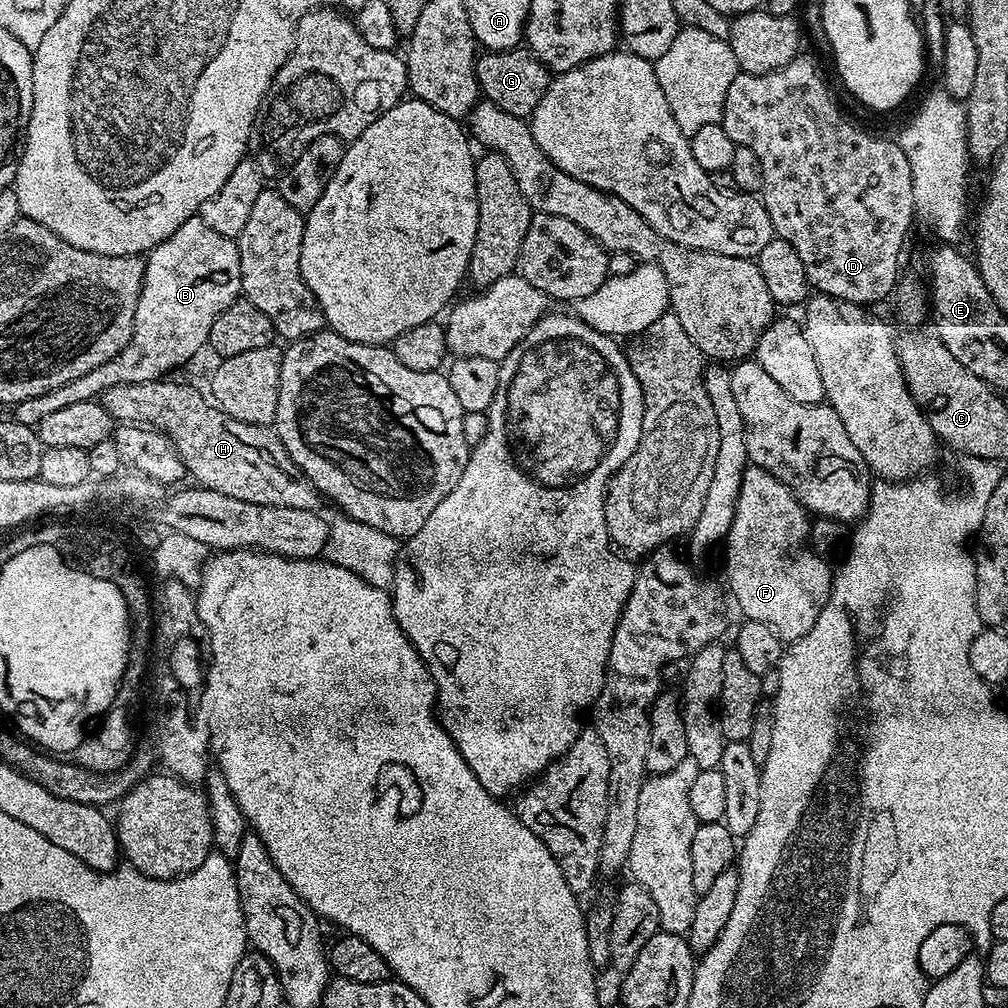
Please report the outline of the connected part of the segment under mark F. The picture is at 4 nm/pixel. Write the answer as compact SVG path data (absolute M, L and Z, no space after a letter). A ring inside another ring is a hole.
M749 466L742 474L742 490L738 490L738 506L734 514L734 522L728 531L728 539L724 552L724 572L728 575L728 588L732 591L732 596L736 599L736 604L740 607L741 617L744 620L753 620L754 622L762 622L762 626L770 626L770 630L774 630L774 634L778 634L781 642L791 642L802 638L810 630L810 626L814 626L814 622L818 620L818 614L822 610L822 606L826 606L826 602L830 598L830 590L832 589L833 569L828 569L829 561L825 557L815 552L809 543L810 520L804 511L804 507L796 501L794 494L782 482L778 482L778 478L774 478L774 474L770 474L766 470Z

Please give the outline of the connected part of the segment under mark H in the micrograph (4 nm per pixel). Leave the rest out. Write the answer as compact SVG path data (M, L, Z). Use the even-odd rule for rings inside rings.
M161 378L150 382L126 382L110 386L102 397L106 411L113 421L145 425L164 433L172 440L177 454L185 466L187 475L199 487L218 490L218 494L230 494L230 498L239 498L241 502L254 502L258 506L282 506L294 510L317 511L322 504L320 491L302 474L302 470L290 458L286 446L276 437L271 427L262 424L247 424L238 418L230 418L207 395L188 384L175 384L172 378Z

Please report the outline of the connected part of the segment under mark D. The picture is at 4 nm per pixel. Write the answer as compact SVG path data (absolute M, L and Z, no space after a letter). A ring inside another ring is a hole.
M807 54L796 56L786 66L770 74L750 74L739 71L726 92L722 123L726 134L730 134L730 138L736 145L754 150L754 154L758 154L758 162L762 162L762 182L764 183L762 199L764 209L770 214L770 227L779 239L790 242L790 246L798 250L798 258L802 258L802 266L806 266L806 278L809 285L817 293L833 296L835 300L845 300L851 304L873 306L872 304L886 299L887 296L889 299L898 284L896 275L900 272L900 251L903 250L904 239L912 228L912 216L917 215L910 162L904 151L900 149L899 143L895 139L887 140L884 136L871 136L866 129L859 128L836 105L836 100L832 97L832 88L824 81L824 72L820 69L819 62Z

